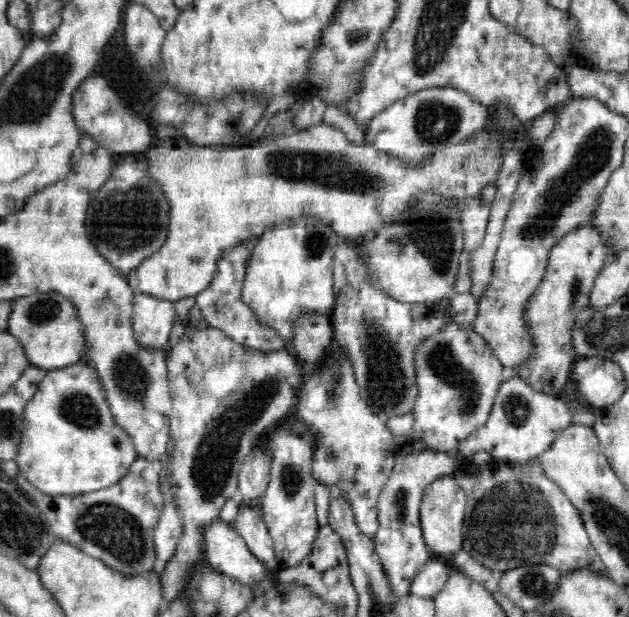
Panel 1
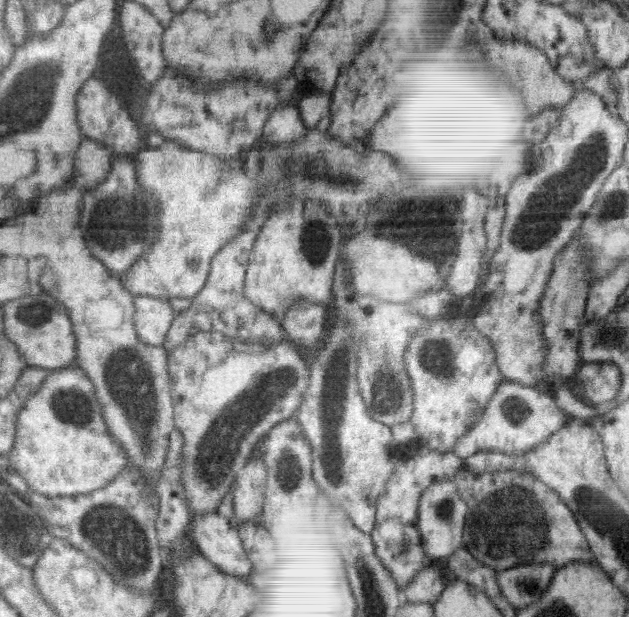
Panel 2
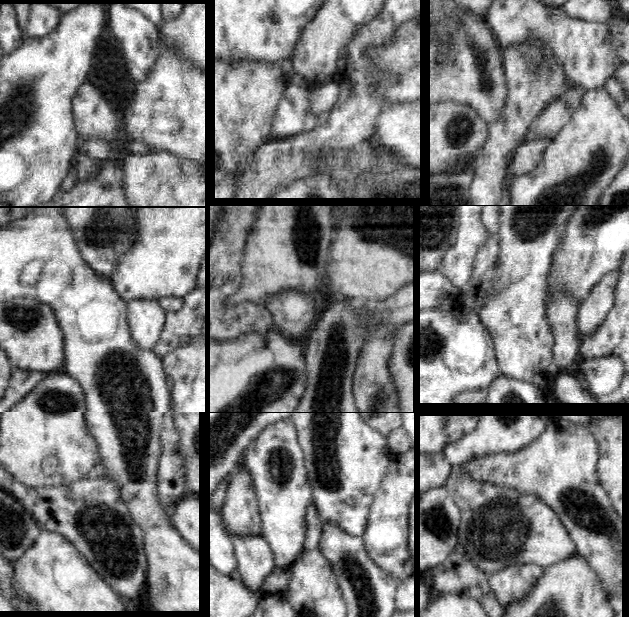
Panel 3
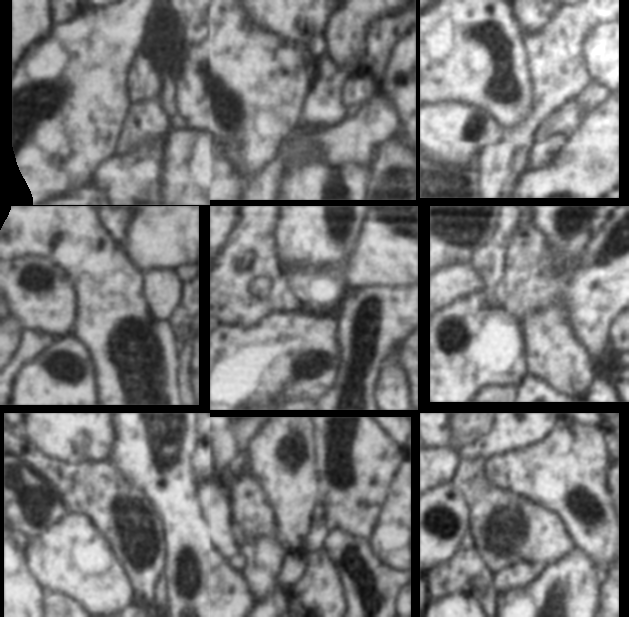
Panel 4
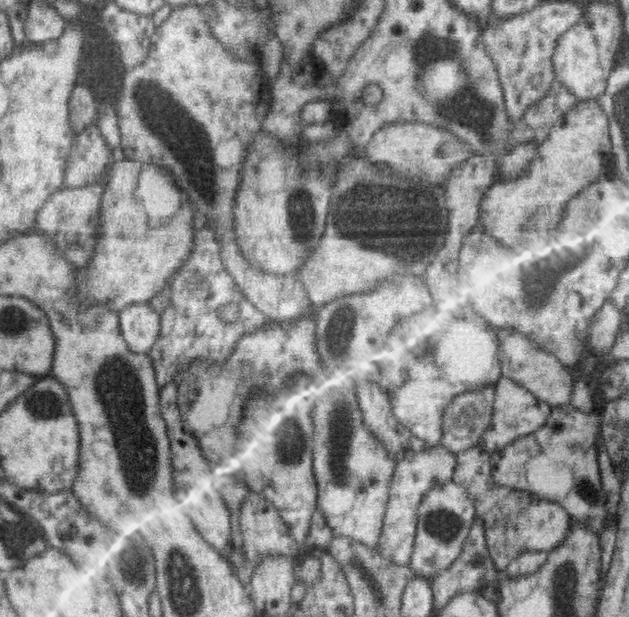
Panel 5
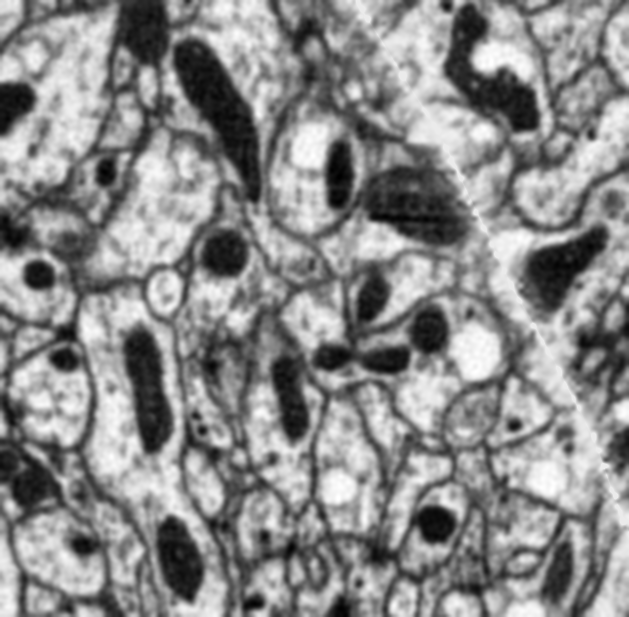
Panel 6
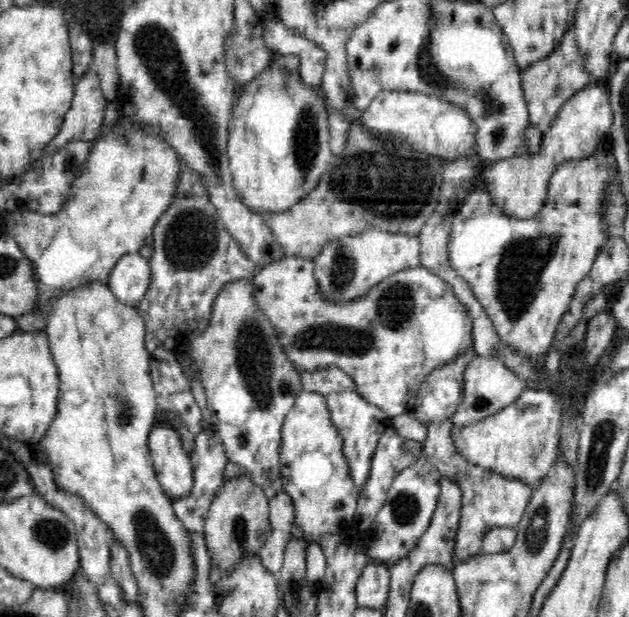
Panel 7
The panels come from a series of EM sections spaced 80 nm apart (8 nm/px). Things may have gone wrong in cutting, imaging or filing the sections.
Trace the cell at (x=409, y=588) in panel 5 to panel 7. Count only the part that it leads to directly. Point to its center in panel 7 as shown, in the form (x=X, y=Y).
(x=373, y=591)

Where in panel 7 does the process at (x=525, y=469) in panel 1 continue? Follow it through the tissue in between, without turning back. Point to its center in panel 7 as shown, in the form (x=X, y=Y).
(x=490, y=500)

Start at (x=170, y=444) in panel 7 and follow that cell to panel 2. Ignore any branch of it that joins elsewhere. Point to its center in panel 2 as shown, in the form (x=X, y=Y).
(x=219, y=539)

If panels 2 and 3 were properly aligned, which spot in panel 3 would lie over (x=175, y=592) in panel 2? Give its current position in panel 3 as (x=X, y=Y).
(x=163, y=585)

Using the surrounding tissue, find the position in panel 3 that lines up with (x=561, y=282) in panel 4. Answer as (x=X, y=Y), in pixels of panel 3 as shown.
(x=524, y=280)

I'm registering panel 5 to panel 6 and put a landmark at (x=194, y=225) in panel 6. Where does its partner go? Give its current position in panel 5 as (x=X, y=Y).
(x=161, y=259)

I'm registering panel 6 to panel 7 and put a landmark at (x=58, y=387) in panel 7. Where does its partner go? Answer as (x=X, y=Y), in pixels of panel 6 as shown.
(x=88, y=398)

